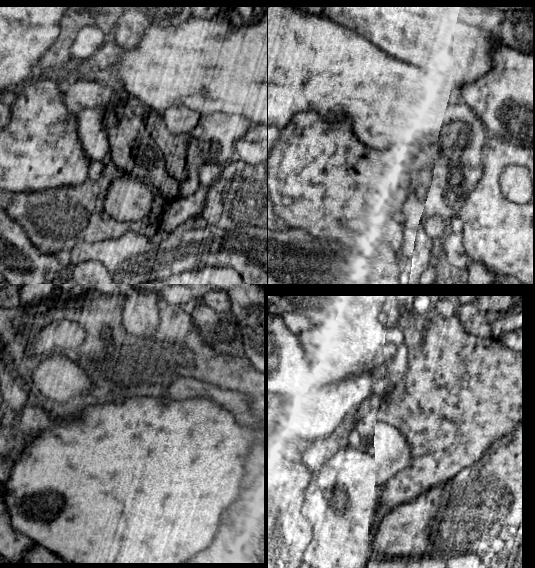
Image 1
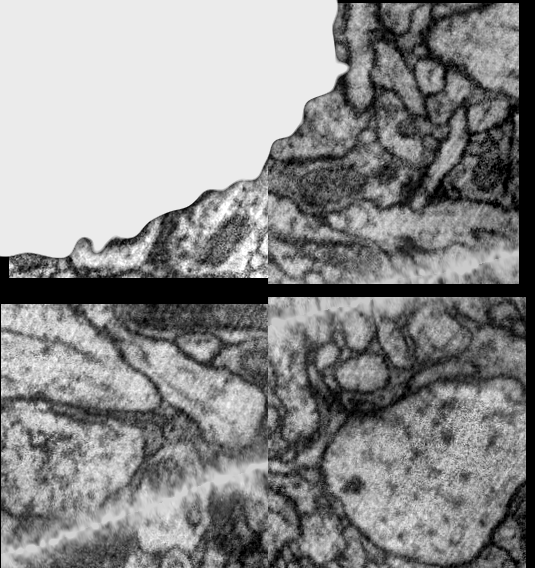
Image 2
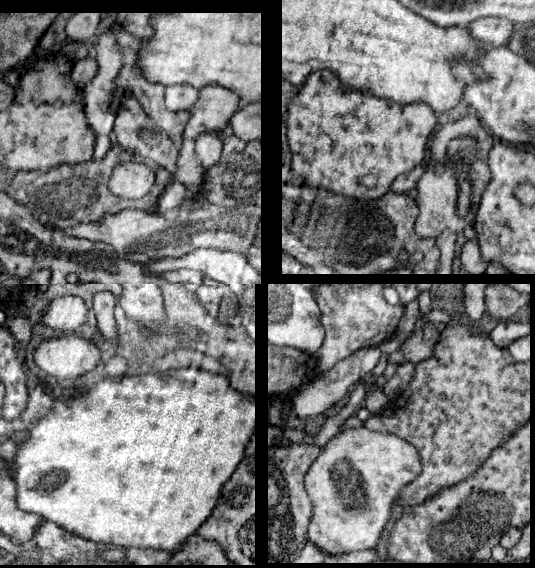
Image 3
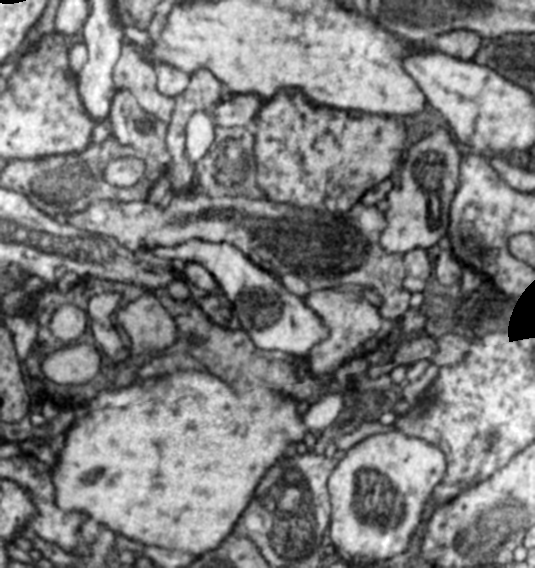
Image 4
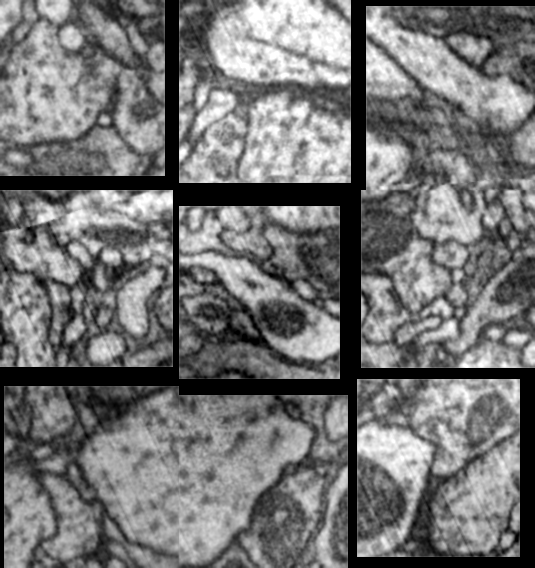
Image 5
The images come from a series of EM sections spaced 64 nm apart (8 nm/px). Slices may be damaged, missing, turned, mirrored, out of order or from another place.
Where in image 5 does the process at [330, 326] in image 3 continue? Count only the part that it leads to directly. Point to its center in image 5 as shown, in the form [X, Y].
[386, 314]

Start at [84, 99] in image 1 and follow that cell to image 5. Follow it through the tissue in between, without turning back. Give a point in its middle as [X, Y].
[72, 38]

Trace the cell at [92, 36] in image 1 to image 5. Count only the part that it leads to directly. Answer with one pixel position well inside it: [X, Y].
[54, 4]

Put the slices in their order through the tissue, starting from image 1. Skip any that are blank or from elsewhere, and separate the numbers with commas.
1, 3, 4, 2, 5

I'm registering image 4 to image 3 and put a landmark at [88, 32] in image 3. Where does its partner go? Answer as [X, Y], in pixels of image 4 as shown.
[78, 22]

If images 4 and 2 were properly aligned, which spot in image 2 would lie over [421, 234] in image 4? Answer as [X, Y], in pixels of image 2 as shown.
[180, 530]

